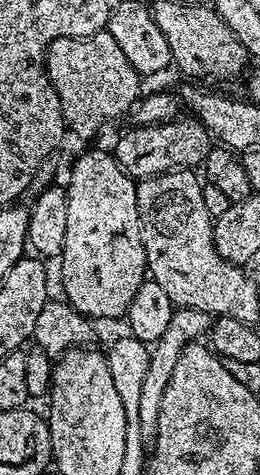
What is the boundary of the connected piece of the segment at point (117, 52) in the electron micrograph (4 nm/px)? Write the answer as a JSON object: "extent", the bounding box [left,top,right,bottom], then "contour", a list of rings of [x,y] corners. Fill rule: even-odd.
{"extent":[45,31,143,137],"contour":[[[107,31],[93,33],[90,37],[60,37],[52,41],[45,53],[45,74],[51,87],[55,87],[55,95],[59,95],[68,132],[78,133],[81,137],[93,137],[104,125],[119,120],[124,113],[126,116],[143,93],[141,74],[131,67],[131,63],[127,63],[127,55],[123,55],[119,43],[115,43]]]}

